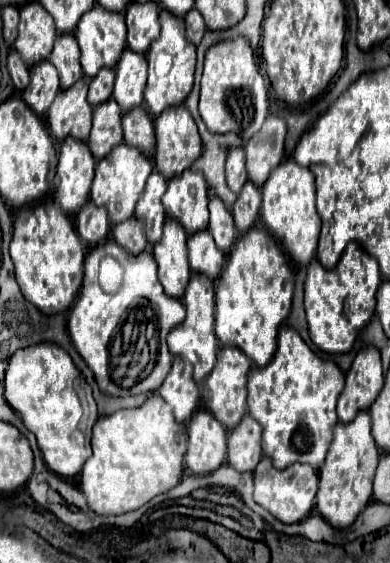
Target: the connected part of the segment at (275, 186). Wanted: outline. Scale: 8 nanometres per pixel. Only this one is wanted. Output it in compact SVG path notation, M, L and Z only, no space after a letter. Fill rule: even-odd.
M285 160L279 168L275 168L275 172L271 172L267 184L261 188L261 194L261 220L265 228L281 242L295 262L307 266L315 258L321 230L321 218L315 208L315 180L311 180L311 172L295 164L295 160Z

